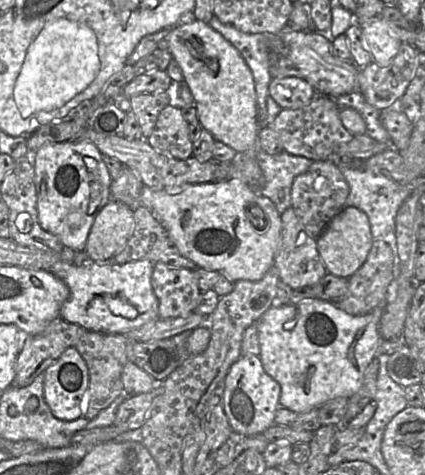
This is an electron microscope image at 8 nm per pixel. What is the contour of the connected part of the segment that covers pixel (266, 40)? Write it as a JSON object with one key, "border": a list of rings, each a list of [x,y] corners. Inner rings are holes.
{"border":[[[216,16],[209,21],[209,25],[223,35],[242,55],[250,67],[256,90],[257,120],[259,130],[266,127],[267,107],[266,99],[269,94],[269,85],[272,77],[270,66],[270,41],[275,34],[244,33],[231,25],[223,24]]]}

